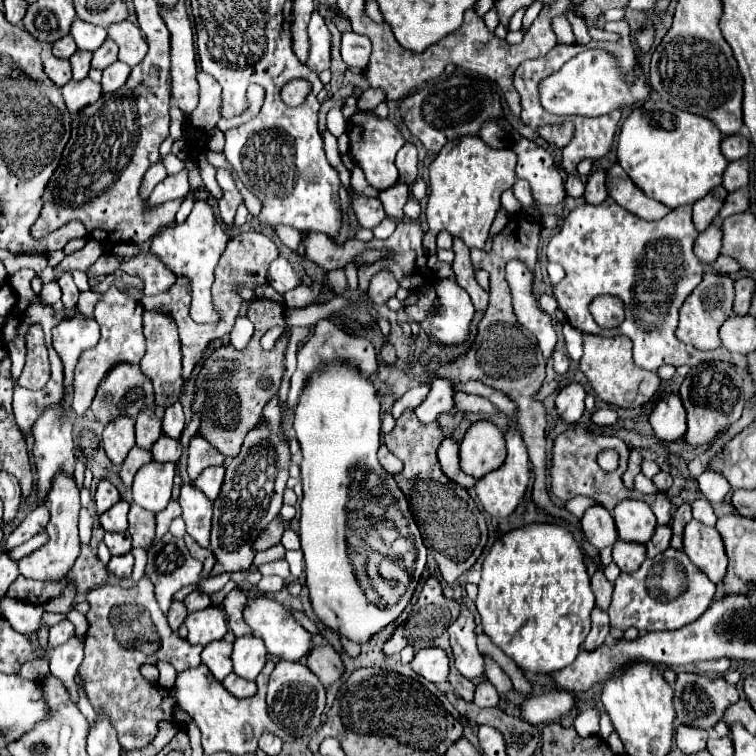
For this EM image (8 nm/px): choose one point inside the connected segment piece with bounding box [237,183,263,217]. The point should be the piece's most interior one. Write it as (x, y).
(252, 203)

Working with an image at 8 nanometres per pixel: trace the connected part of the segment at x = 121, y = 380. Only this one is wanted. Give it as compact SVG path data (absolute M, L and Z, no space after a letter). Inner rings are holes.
M119 363L109 375L99 383L97 395L93 399L95 419L103 425L113 421L113 417L127 415L135 417L143 407L153 401L153 383L139 365Z

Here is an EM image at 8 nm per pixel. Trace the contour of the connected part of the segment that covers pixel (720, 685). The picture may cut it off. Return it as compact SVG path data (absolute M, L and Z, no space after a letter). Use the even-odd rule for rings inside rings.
M679 673L677 681L675 681L675 713L677 713L677 721L683 725L691 725L691 727L701 727L701 729L709 729L713 727L721 717L723 711L737 703L739 699L739 691L735 685L729 685L723 681L723 677L707 677L707 675L699 675L699 673Z

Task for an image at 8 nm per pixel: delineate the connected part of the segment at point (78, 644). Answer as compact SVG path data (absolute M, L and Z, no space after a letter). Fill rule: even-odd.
M71 637L67 643L59 647L41 649L39 659L49 661L50 672L61 679L65 687L69 689L73 701L77 703L79 695L74 678L83 661L83 641L79 637Z

